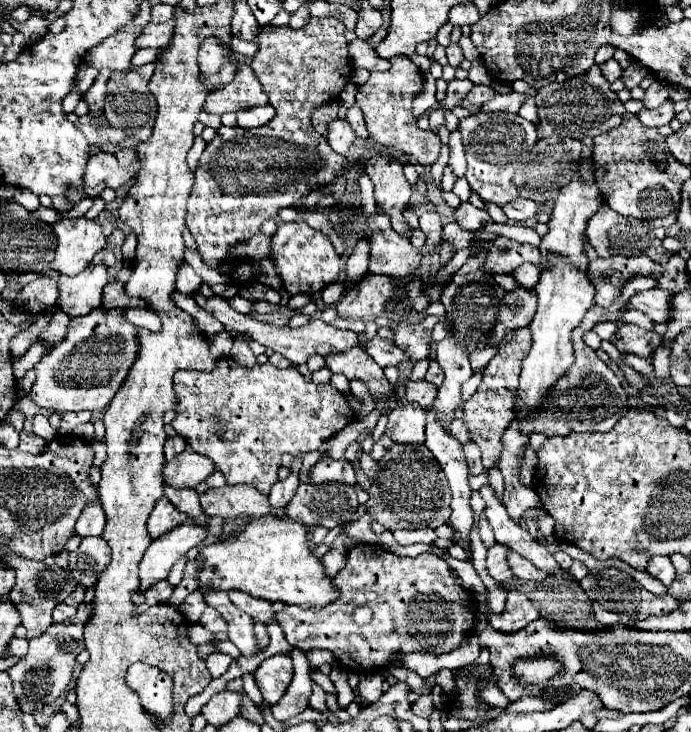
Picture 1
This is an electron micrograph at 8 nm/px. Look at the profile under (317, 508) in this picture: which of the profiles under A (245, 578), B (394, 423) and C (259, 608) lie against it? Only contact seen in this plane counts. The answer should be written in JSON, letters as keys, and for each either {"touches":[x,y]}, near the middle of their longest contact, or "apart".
{"A":{"touches":[299,520]},"B":"apart","C":"apart"}

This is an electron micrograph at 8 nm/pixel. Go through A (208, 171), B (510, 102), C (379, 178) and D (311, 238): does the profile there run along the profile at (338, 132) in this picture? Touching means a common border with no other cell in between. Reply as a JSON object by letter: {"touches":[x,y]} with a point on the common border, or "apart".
{"A":{"touches":[334,149]},"B":"apart","C":"apart","D":"apart"}

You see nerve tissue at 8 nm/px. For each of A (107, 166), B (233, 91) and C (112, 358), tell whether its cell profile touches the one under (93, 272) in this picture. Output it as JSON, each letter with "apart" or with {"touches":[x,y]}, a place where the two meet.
{"A":"apart","B":"apart","C":{"touches":[84,314]}}

